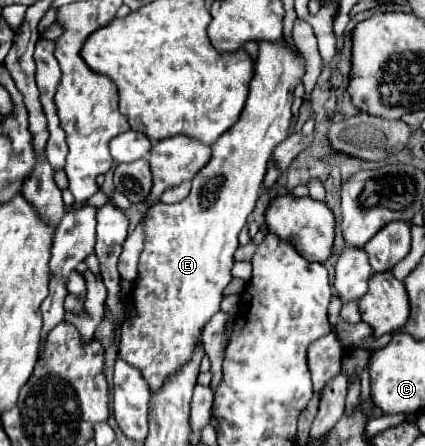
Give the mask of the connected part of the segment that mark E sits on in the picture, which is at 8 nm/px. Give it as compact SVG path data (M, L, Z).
M261 42L259 58L255 62L255 74L249 84L249 98L245 102L241 118L211 146L211 160L193 178L191 194L177 204L159 202L147 212L145 248L139 258L139 280L135 282L135 290L133 290L133 304L137 308L137 318L131 324L123 324L121 328L119 358L141 368L143 376L151 386L151 392L159 390L163 386L163 380L191 358L205 322L215 312L219 312L219 304L223 298L221 292L233 278L231 276L231 268L235 262L233 254L239 246L237 234L245 226L251 212L255 210L259 188L267 172L267 164L271 160L273 148L289 136L287 132L293 116L291 114L293 90L301 82L303 74L305 74L305 60L301 54L293 54L289 44Z

